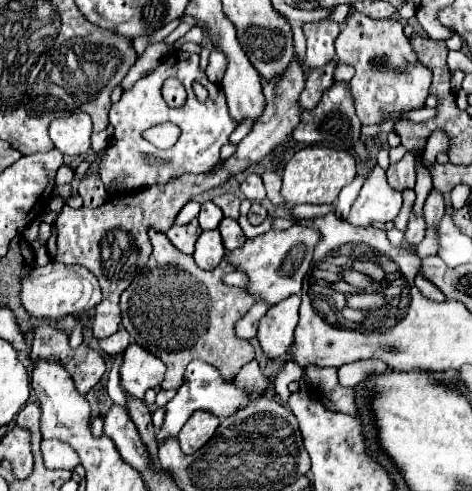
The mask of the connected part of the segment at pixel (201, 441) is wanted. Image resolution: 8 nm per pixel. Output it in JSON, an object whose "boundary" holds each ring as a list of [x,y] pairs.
{"boundary":[[[207,411],[193,413],[179,433],[181,451],[185,455],[193,455],[195,451],[199,451],[213,437],[217,427],[219,427],[219,419],[213,413]]]}

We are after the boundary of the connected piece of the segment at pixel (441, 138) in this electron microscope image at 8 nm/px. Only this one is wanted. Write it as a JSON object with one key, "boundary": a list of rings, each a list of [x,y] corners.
{"boundary":[[[435,131],[429,141],[427,141],[427,147],[425,147],[425,153],[423,153],[423,161],[431,167],[435,163],[435,157],[437,153],[441,151],[447,151],[449,149],[449,139],[445,137],[443,131]]]}

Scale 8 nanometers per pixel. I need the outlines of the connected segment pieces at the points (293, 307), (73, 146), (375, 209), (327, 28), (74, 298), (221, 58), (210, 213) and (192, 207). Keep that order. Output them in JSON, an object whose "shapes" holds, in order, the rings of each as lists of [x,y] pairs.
{"shapes":[[[[293,295],[283,303],[273,305],[259,321],[257,339],[267,357],[281,357],[293,345],[293,333],[299,323],[299,303],[299,295]]],[[[85,113],[59,117],[49,127],[49,135],[55,147],[63,155],[71,155],[71,157],[79,157],[89,151],[91,131],[93,131],[93,123],[91,117]]],[[[375,165],[369,171],[347,219],[351,225],[357,227],[369,227],[373,221],[387,223],[399,215],[401,205],[403,205],[401,191],[389,187],[385,171],[379,165]]],[[[323,19],[317,23],[303,23],[303,33],[307,39],[307,55],[303,63],[305,73],[323,67],[325,63],[331,63],[335,59],[333,41],[337,39],[339,31],[341,25],[331,19]]],[[[51,261],[45,267],[35,267],[31,275],[21,281],[21,303],[35,317],[63,317],[67,313],[75,315],[77,311],[91,311],[101,301],[101,289],[97,277],[85,267],[67,267],[63,263]]],[[[213,47],[211,51],[211,57],[209,57],[209,67],[205,69],[205,75],[211,83],[221,83],[223,75],[225,75],[225,53],[219,49],[219,47]]],[[[207,201],[207,203],[201,205],[201,213],[199,213],[197,219],[201,223],[201,229],[207,231],[207,229],[217,229],[219,223],[221,223],[221,219],[223,219],[223,215],[221,215],[221,211],[217,211],[215,203]]],[[[189,201],[189,203],[179,211],[175,223],[177,223],[177,225],[187,225],[191,219],[197,217],[197,213],[199,213],[199,203],[197,203],[197,201]]]]}

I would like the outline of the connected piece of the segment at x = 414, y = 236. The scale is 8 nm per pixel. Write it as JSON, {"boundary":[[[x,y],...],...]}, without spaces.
{"boundary":[[[411,213],[409,217],[409,223],[407,223],[407,229],[405,229],[405,237],[411,245],[419,245],[423,239],[425,239],[425,231],[427,231],[427,223],[423,217],[415,217]]]}

